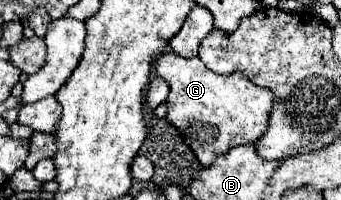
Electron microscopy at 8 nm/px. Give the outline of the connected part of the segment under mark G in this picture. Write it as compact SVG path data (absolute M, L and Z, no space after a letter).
M164 51L156 63L156 73L168 81L168 119L184 135L190 149L202 165L212 165L218 155L240 143L256 143L268 129L274 93L250 83L244 75L218 75L210 71L198 57L180 57L174 51Z

